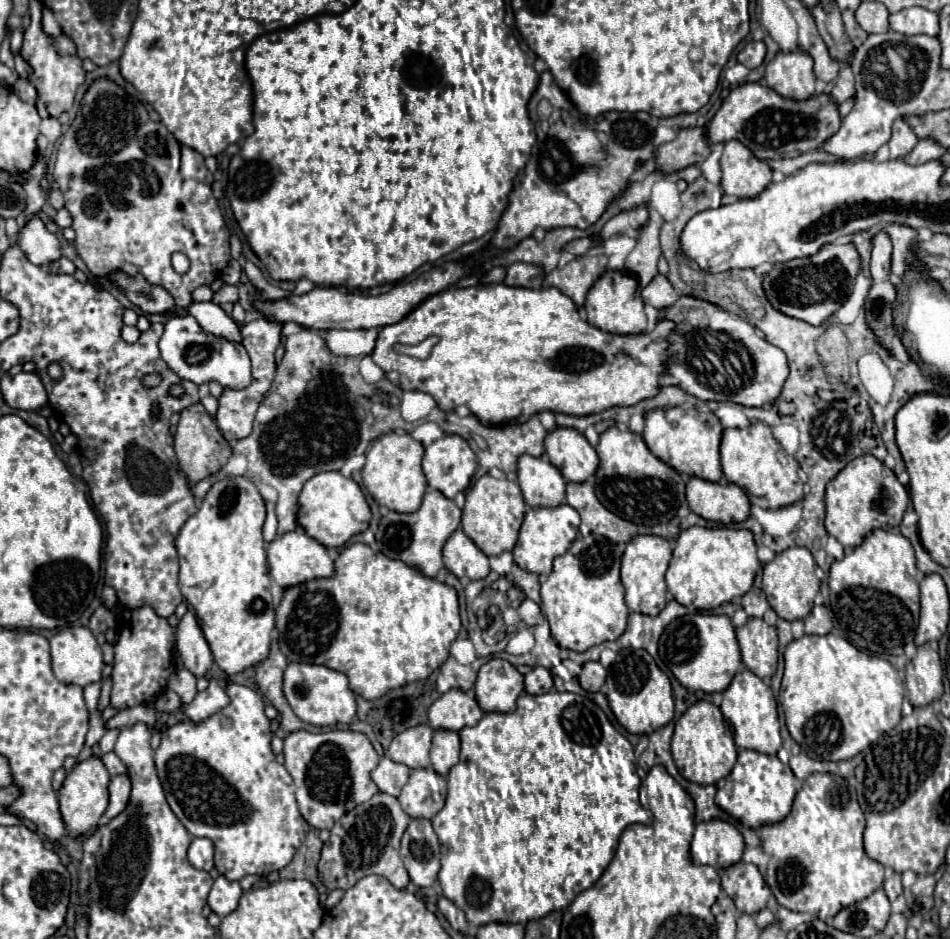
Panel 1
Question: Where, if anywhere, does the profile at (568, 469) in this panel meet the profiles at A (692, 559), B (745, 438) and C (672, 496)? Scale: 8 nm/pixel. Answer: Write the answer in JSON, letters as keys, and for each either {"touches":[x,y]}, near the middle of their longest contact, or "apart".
{"A":"apart","B":"apart","C":{"touches":[598,462]}}

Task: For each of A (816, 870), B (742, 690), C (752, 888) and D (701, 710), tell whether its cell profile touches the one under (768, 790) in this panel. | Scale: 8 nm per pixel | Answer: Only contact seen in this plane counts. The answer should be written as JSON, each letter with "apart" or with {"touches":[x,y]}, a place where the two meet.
{"A":{"touches":[785,817]},"B":{"touches":[757,751]},"C":"apart","D":{"touches":[731,769]}}

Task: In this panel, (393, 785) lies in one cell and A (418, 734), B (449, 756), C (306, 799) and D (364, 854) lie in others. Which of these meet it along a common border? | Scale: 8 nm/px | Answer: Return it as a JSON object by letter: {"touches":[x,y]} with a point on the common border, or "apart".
{"A":{"touches":[397,762]},"B":"apart","C":{"touches":[372,779]},"D":{"touches":[388,793]}}

